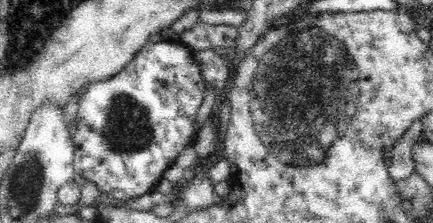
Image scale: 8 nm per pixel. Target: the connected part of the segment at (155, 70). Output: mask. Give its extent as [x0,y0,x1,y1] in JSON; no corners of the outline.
[72,39,205,202]

